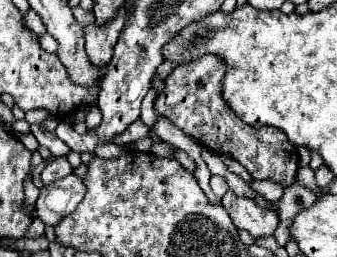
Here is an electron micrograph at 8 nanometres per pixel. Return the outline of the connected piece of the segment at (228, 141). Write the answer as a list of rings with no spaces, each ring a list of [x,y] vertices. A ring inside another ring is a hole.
[[[203,56],[189,64],[177,66],[167,78],[165,88],[155,100],[155,110],[159,116],[165,116],[171,124],[181,128],[197,144],[203,144],[215,154],[225,154],[237,160],[255,180],[275,180],[283,186],[295,182],[299,168],[297,148],[287,140],[287,136],[273,128],[253,128],[245,124],[235,112],[227,106],[221,96],[221,82],[225,76],[225,64],[217,56]]]

